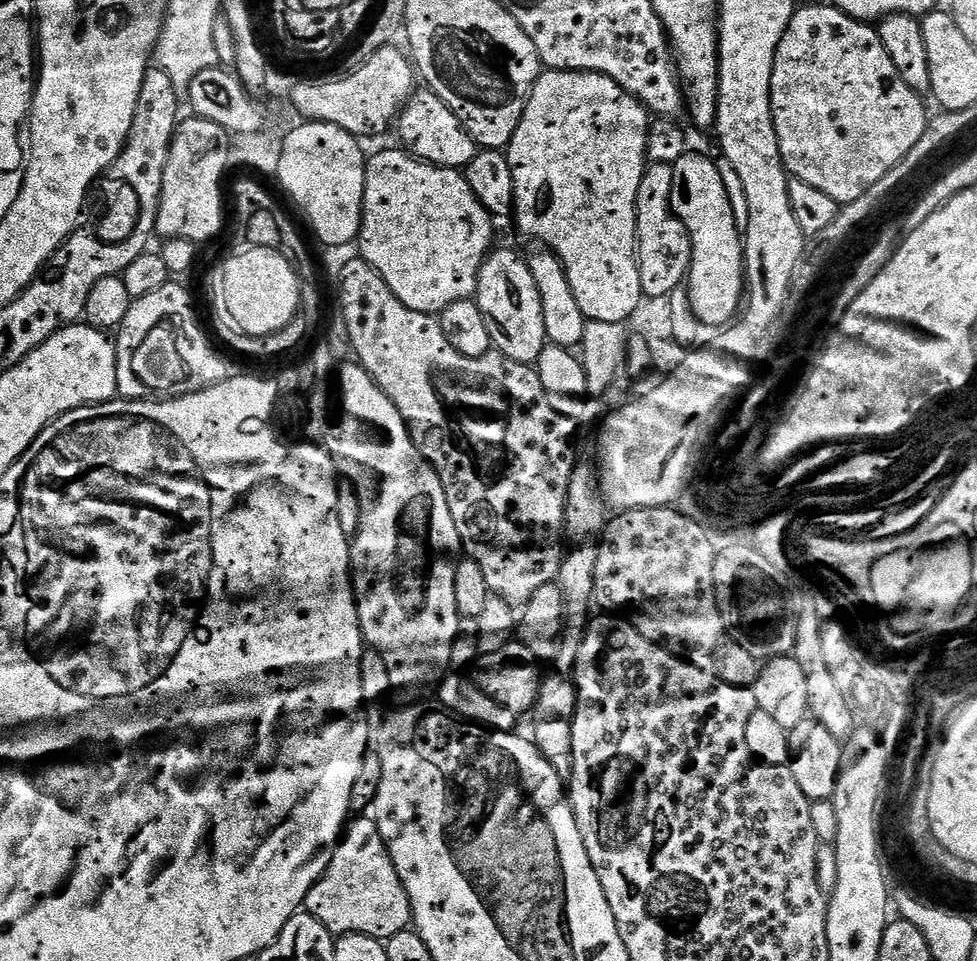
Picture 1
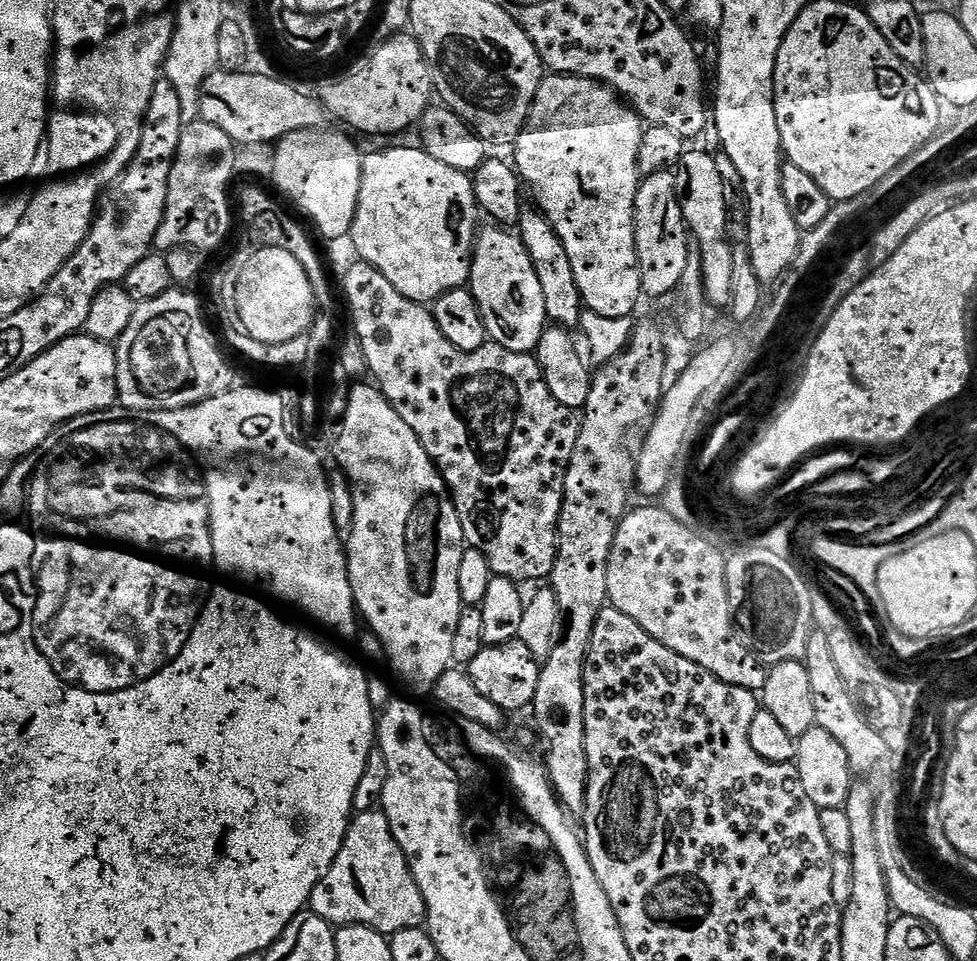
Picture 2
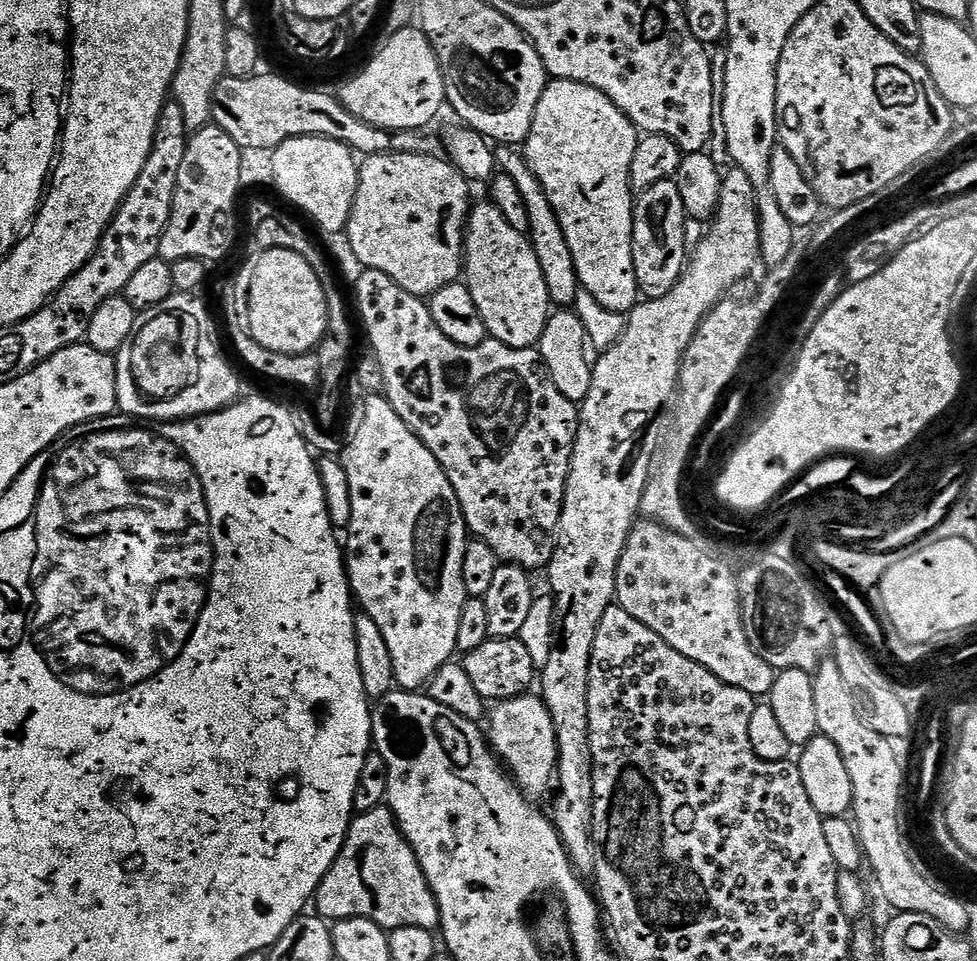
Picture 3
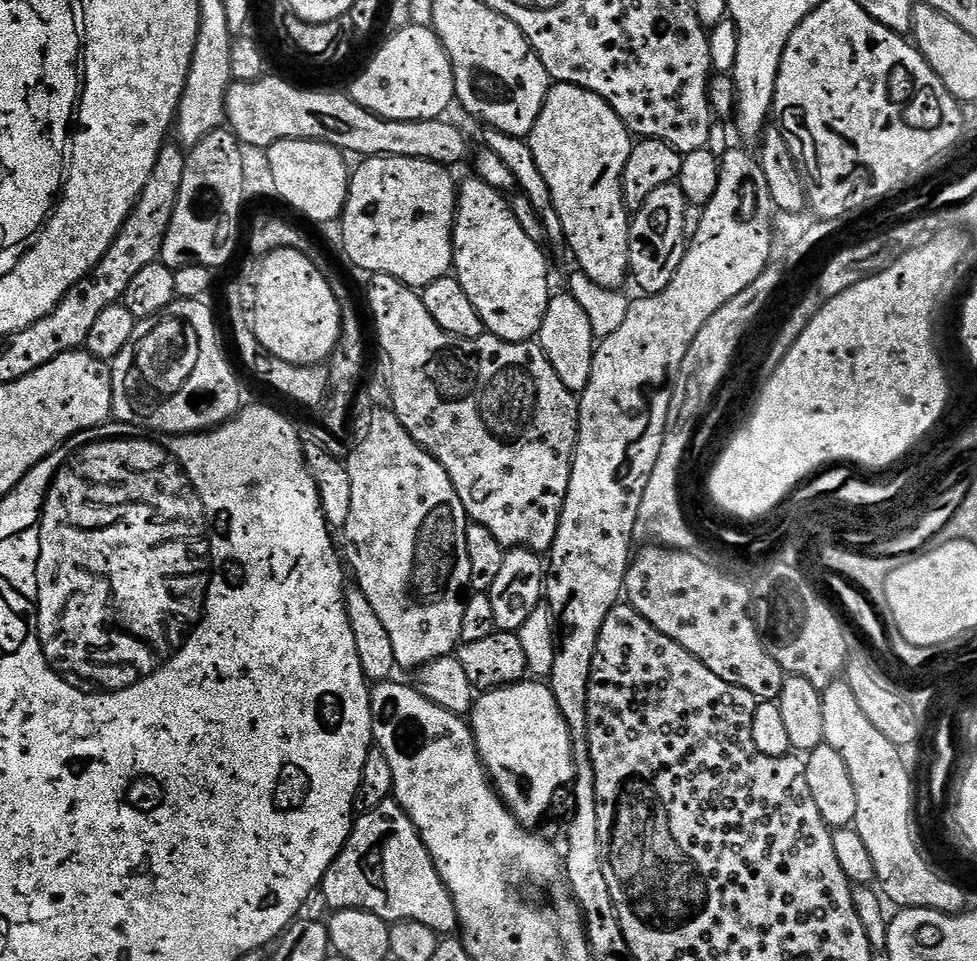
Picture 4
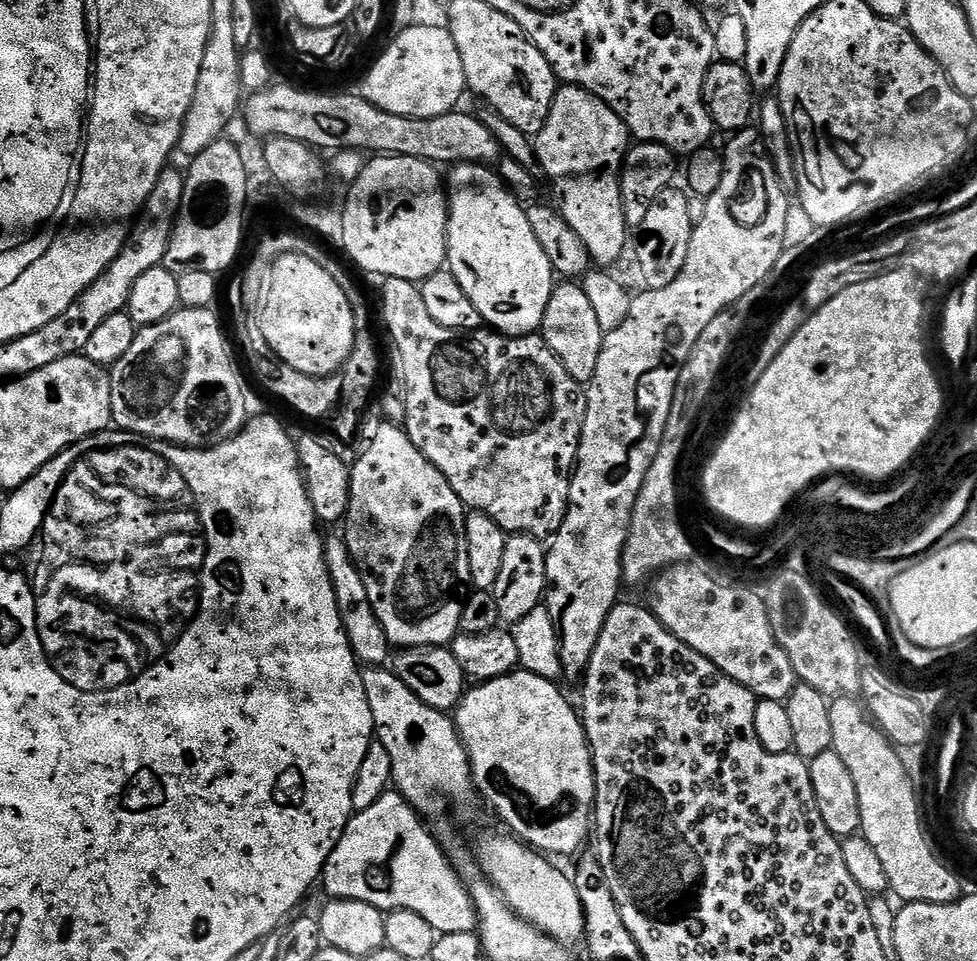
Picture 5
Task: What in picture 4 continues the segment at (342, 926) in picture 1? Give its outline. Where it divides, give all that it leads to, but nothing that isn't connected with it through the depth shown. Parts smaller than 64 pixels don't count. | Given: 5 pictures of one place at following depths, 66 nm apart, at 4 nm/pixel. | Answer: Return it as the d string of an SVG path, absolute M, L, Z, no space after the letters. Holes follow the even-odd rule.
M395 799L382 802L374 810L355 817L352 832L348 841L342 846L338 858L326 870L322 893L329 909L341 912L342 910L366 910L378 918L389 922L409 920L422 922L422 926L430 926L437 934L452 934L457 931L456 911L454 902L410 818L400 809Z

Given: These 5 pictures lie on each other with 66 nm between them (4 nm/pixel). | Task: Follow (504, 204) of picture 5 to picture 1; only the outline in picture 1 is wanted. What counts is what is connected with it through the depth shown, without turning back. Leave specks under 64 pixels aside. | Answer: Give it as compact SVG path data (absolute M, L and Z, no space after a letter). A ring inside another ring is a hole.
M499 248L489 252L484 260L474 299L488 319L492 342L498 351L523 364L535 365L546 343L542 298L538 294L538 286L534 286L527 259L508 248Z

